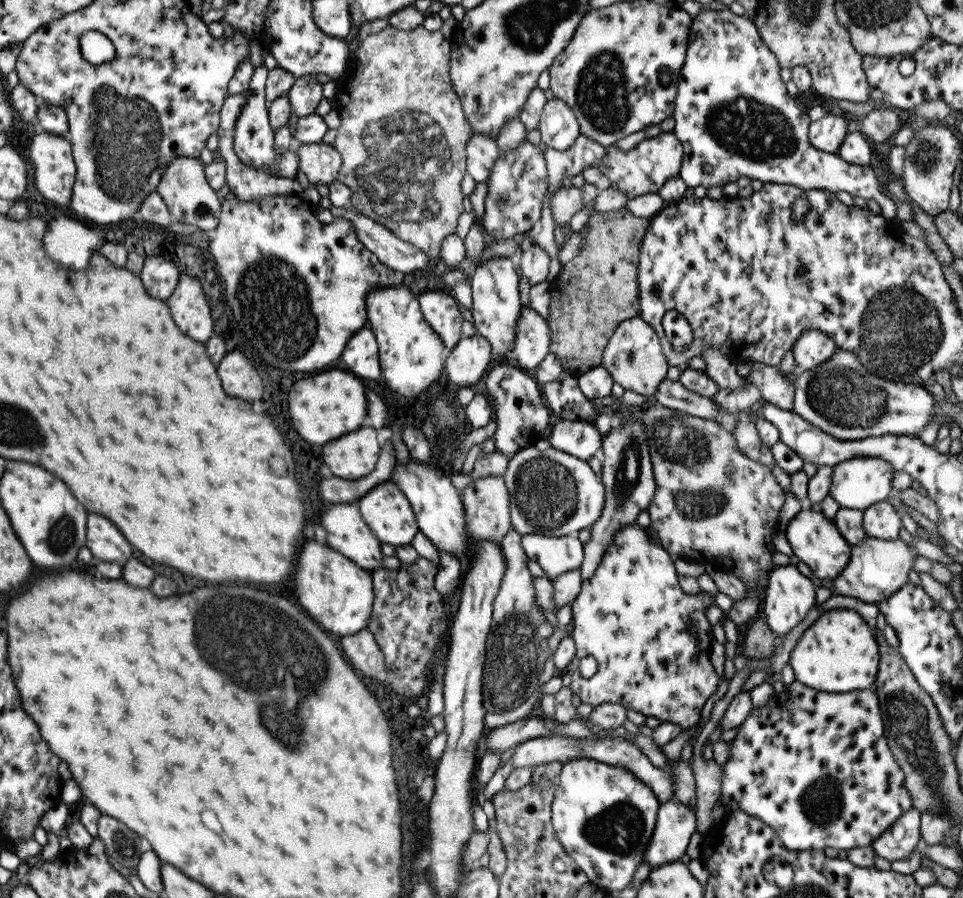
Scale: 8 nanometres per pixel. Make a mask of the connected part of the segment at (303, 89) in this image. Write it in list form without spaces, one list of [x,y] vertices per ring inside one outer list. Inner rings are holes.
[[[309,74],[296,78],[287,92],[287,101],[295,118],[315,113],[319,102],[323,99],[321,90],[323,81],[317,83],[315,79],[317,76],[321,74]]]

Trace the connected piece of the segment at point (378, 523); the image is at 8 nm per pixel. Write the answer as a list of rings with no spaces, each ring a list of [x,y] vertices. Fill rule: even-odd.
[[[391,480],[377,484],[361,496],[357,502],[357,510],[380,543],[393,547],[403,546],[410,544],[414,534],[417,534],[418,528],[411,505]]]

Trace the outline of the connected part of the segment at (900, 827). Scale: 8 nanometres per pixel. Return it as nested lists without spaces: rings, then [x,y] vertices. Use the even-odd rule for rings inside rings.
[[[911,807],[905,810],[889,828],[871,841],[870,847],[875,855],[891,860],[911,858],[920,838],[920,812]]]

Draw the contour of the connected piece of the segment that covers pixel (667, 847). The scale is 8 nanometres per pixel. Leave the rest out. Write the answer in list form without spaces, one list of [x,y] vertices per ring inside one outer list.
[[[669,800],[661,803],[656,812],[656,821],[653,832],[649,837],[647,848],[643,853],[641,863],[658,866],[672,863],[683,856],[689,842],[689,836],[696,832],[696,808],[689,808],[677,800]]]

